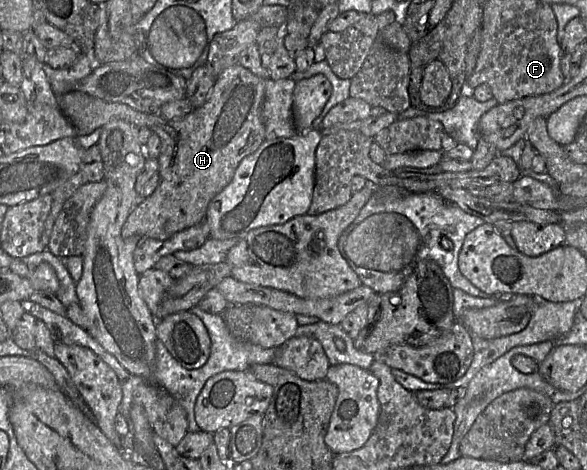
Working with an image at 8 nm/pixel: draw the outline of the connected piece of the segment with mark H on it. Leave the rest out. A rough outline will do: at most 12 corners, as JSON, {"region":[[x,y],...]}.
{"region":[[239,63],[179,120],[77,90],[58,107],[87,135],[113,119],[161,140],[160,183],[123,238],[205,220],[266,140],[266,79]]}

